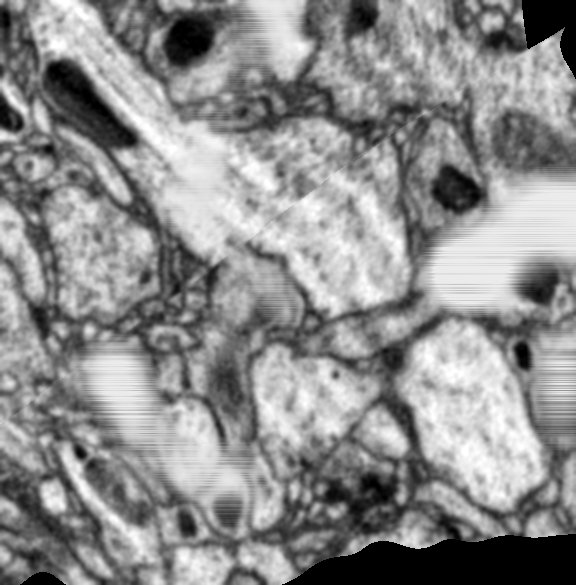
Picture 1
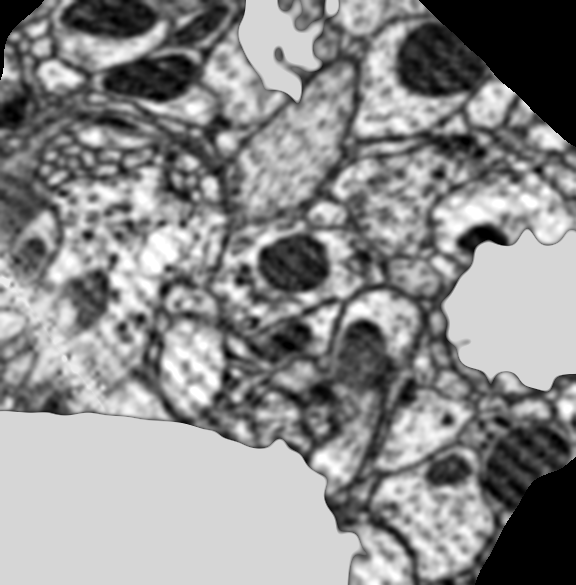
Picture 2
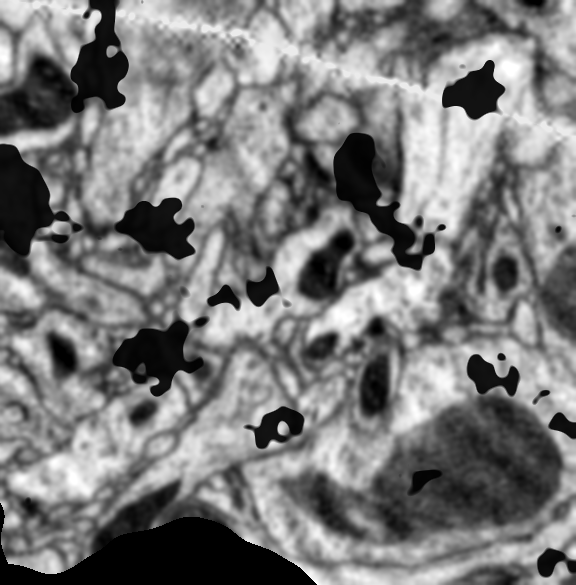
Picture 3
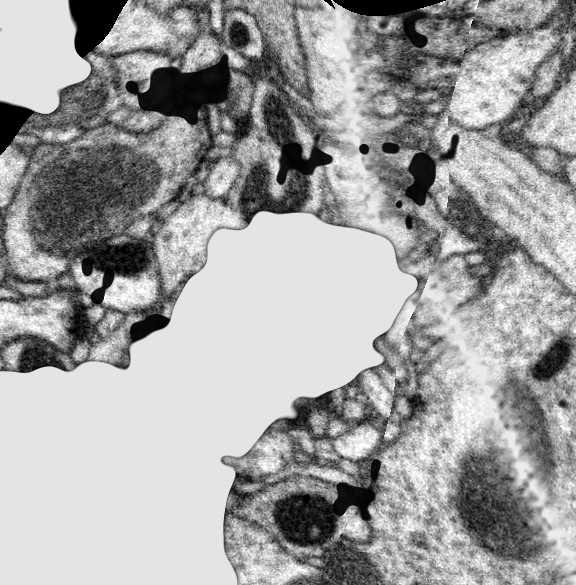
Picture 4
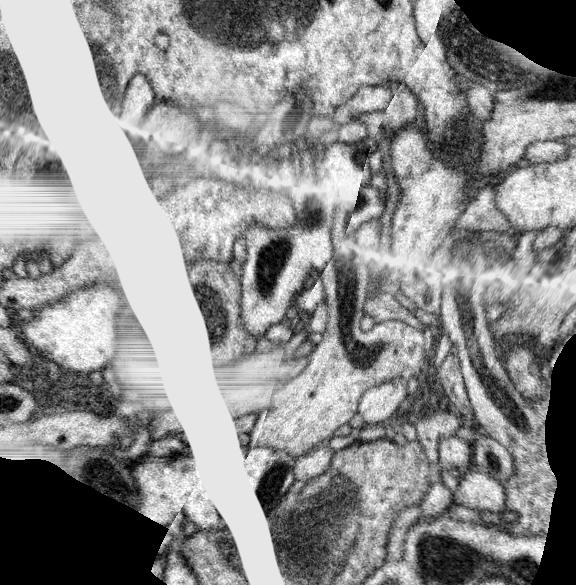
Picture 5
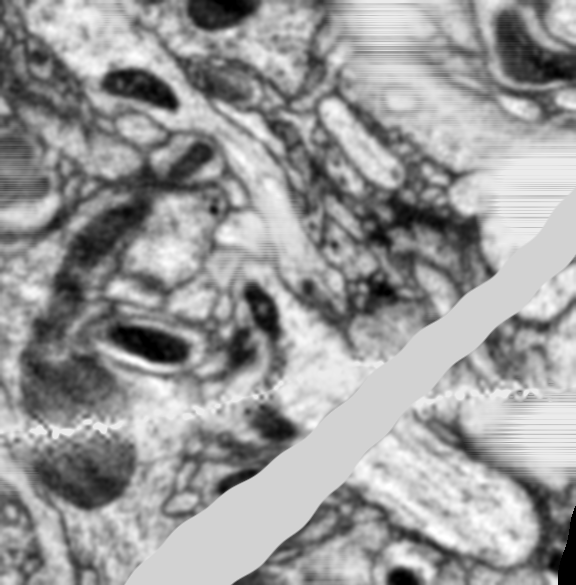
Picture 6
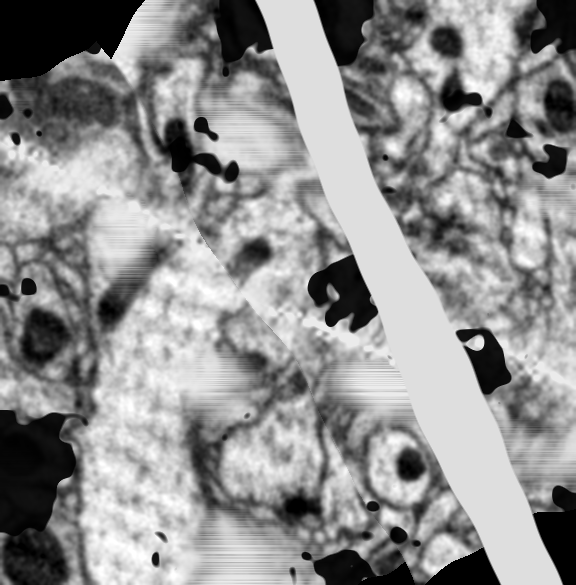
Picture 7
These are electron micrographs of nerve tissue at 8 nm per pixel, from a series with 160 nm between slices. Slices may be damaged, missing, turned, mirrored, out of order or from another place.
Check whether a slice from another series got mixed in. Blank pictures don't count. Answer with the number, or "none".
2

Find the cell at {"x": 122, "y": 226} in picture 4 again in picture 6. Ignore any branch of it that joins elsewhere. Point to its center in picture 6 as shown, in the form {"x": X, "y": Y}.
{"x": 462, "y": 128}

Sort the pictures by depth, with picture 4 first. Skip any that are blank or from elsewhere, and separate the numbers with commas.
4, 5, 3, 6, 7, 1

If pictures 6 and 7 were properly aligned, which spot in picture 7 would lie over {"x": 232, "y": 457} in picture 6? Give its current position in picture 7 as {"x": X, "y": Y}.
{"x": 75, "y": 298}

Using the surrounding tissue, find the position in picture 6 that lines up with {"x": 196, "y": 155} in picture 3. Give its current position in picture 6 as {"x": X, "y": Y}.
{"x": 416, "y": 183}

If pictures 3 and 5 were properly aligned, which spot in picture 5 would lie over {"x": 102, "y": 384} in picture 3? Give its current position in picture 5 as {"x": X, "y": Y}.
{"x": 552, "y": 256}

